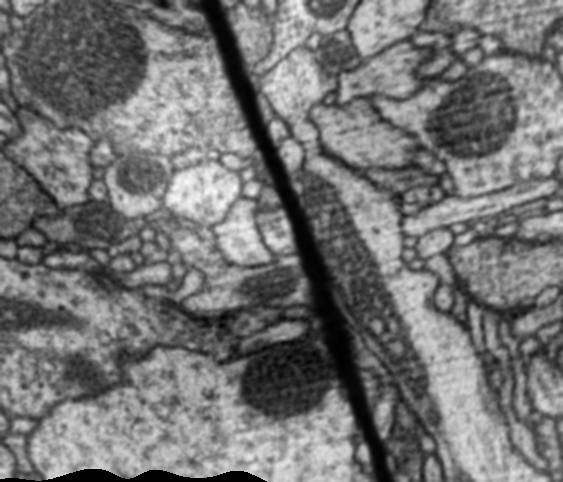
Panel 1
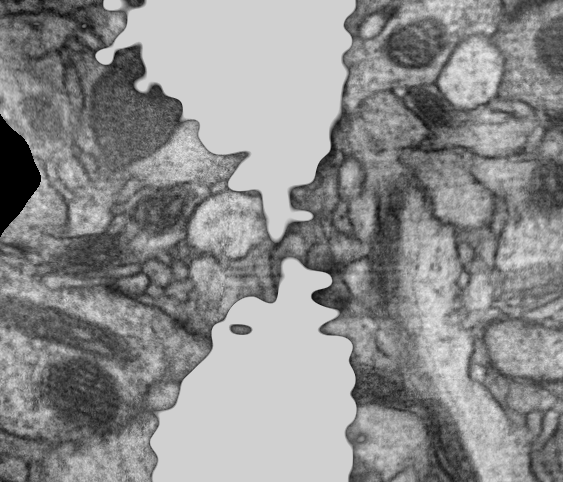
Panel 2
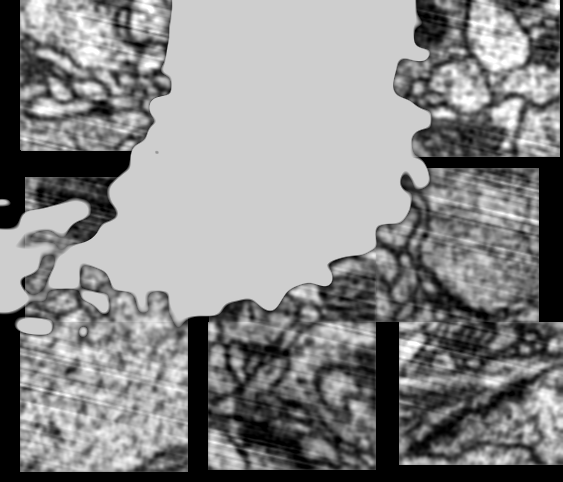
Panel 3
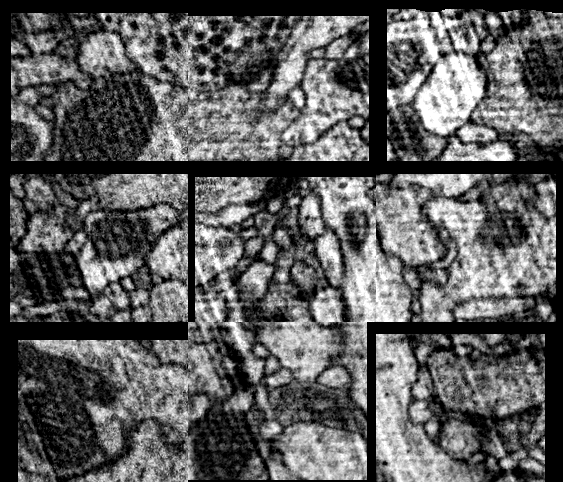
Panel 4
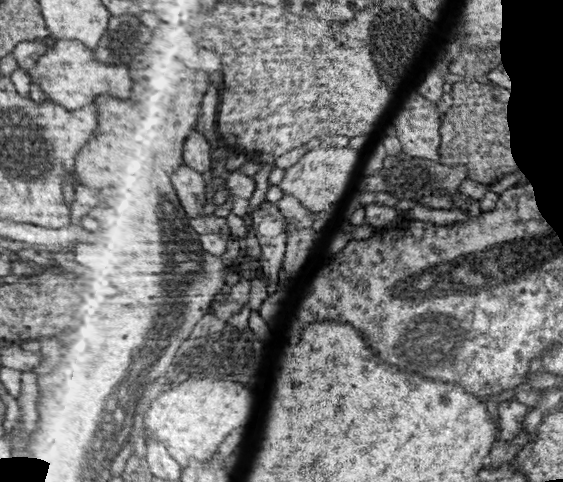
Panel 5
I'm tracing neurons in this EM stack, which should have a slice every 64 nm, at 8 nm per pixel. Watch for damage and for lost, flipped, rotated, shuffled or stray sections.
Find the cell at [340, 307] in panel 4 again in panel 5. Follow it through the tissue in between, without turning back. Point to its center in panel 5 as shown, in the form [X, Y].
[215, 244]

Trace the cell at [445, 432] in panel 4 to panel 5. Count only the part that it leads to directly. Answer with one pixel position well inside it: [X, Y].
[13, 357]

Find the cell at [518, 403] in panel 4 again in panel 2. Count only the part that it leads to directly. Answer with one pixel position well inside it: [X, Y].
[519, 351]

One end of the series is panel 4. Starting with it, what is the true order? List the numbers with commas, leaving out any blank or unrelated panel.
4, 2, 5, 1, 3

